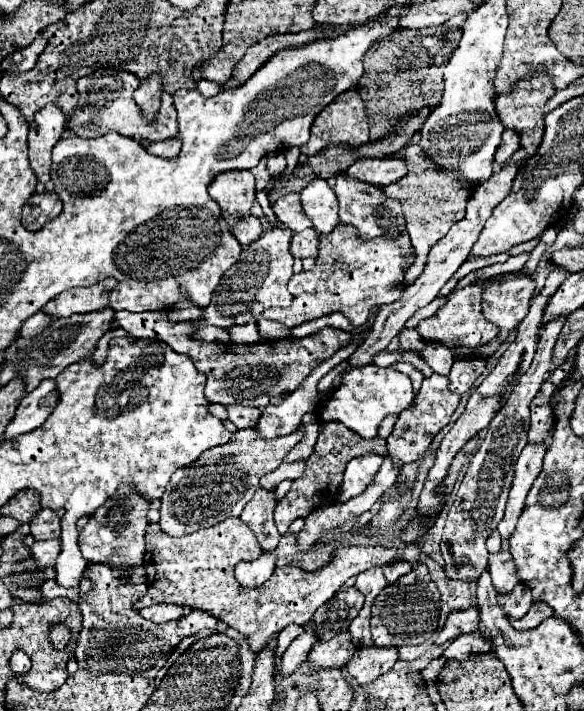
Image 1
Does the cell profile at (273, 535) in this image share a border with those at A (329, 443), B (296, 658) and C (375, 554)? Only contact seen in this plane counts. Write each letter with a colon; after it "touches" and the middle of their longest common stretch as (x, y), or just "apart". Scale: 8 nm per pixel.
A: touches (274, 520)
B: apart
C: touches (252, 532)

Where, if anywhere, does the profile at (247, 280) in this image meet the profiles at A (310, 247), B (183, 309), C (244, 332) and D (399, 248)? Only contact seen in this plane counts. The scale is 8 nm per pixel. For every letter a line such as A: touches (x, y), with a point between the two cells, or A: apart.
A: touches (289, 247)
B: touches (198, 318)
C: touches (243, 324)
D: touches (289, 293)

